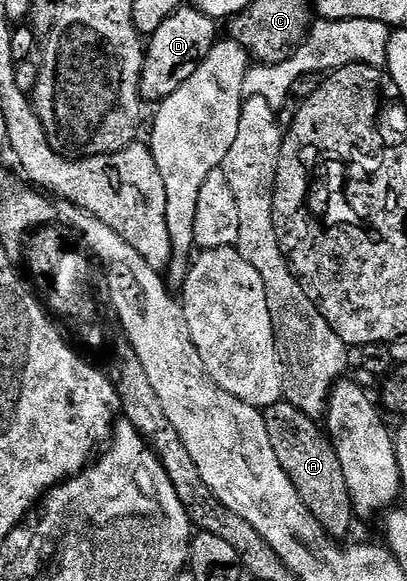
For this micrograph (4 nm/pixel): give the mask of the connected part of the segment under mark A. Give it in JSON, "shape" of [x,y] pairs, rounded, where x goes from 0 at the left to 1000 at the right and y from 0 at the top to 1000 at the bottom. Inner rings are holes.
{"shape":[[[700,687],[651,704],[649,716],[658,735],[658,756],[668,756],[678,790],[688,790],[708,824],[717,824],[757,880],[776,886],[781,898],[801,909],[806,923],[823,928],[855,923],[860,909],[867,907],[870,897],[875,898],[875,885],[855,831],[845,831],[845,804],[835,804],[835,790],[803,740],[774,719],[747,714],[737,701]]]}

